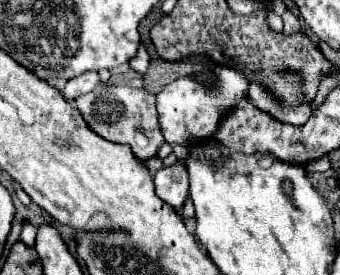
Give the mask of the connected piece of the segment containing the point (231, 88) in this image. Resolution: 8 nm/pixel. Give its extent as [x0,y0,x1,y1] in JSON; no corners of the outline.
[156,65,248,147]

